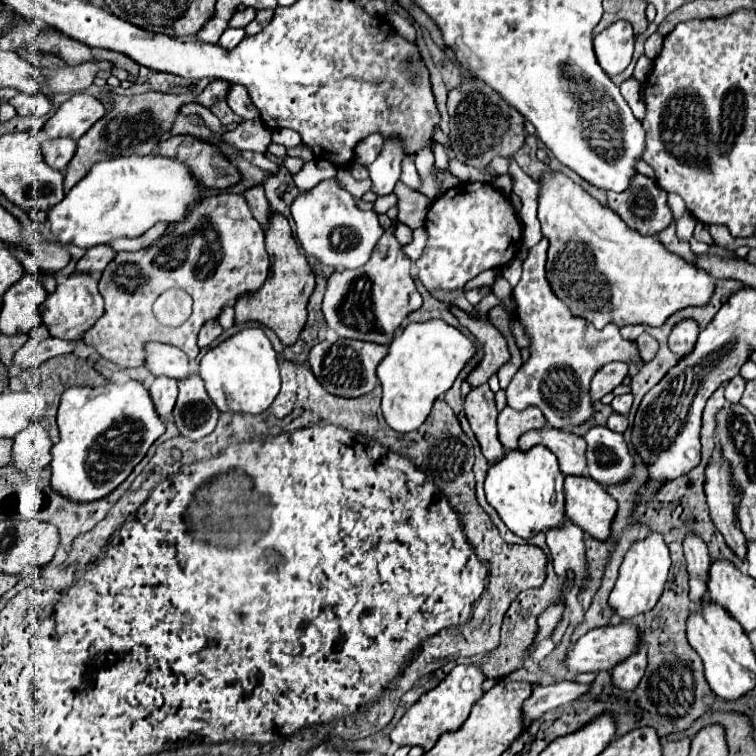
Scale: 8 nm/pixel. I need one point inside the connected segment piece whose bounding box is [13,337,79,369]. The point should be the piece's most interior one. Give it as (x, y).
(33, 354)

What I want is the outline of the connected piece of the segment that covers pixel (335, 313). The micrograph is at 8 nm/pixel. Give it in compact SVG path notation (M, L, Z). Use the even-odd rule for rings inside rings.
M393 227L373 251L373 257L355 271L335 271L327 279L323 299L323 315L339 337L361 339L373 343L389 343L403 319L421 307L421 295L411 277L411 259L401 251L401 243L393 237Z

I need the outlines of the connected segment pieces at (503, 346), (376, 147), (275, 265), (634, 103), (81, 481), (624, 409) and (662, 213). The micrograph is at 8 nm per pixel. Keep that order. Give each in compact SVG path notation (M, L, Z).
M451 305L451 313L459 319L459 323L469 329L475 339L481 343L483 347L483 359L479 361L479 365L471 371L471 375L467 377L467 381L471 383L471 387L483 385L487 383L487 379L503 365L509 361L509 349L507 349L507 341L505 337L499 333L499 329L495 329L489 321L485 319L475 319L467 313L463 313L459 307Z
M371 133L365 139L359 141L357 149L355 149L355 161L361 165L371 165L377 157L377 153L381 151L383 145L383 137L381 133Z
M281 213L269 215L269 225L265 229L265 247L271 257L269 275L257 289L257 293L249 293L249 297L241 295L241 299L235 303L235 321L259 321L271 327L279 335L283 345L291 345L295 343L307 321L307 301L315 287L315 277L305 255L299 253L299 245L291 233L287 217L283 217Z
M635 77L627 79L627 81L621 83L621 93L623 93L625 101L631 105L637 119L643 119L645 107L643 107L643 97L641 97L641 83Z
M127 381L123 385L107 383L103 387L71 387L61 395L61 405L57 413L57 425L61 441L53 445L51 461L51 485L57 493L71 497L75 501L95 501L95 497L105 497L117 485L121 485L133 467L145 457L149 447L157 437L165 433L165 423L159 417L149 389L141 381Z
M625 393L625 395L617 395L617 397L613 399L611 407L613 407L613 411L625 415L625 413L629 413L631 403L633 403L633 393Z
M635 173L623 193L607 191L607 205L641 235L657 235L673 221L667 191L643 173Z

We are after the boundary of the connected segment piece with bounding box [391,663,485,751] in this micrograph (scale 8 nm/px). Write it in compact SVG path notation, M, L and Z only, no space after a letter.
M475 663L457 665L435 689L427 691L415 705L411 705L405 711L401 721L391 731L391 741L397 745L409 745L409 747L421 745L421 747L425 747L425 751L431 749L441 733L459 729L463 725L463 721L471 713L473 703L483 695L483 689L481 689L483 681L485 681L485 677L477 669Z

